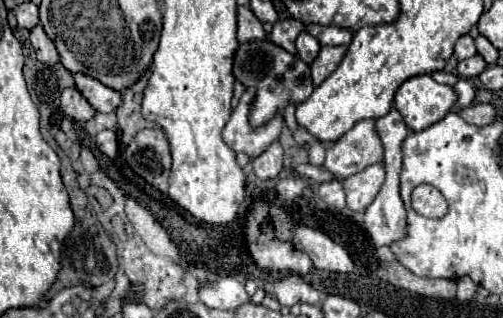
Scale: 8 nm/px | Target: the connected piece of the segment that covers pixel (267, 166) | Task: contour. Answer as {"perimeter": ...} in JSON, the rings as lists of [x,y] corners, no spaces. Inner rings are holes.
{"perimeter":[[[274,141],[262,155],[258,155],[252,165],[254,165],[254,173],[258,179],[270,181],[276,179],[278,173],[282,171],[282,145],[278,141]]]}

